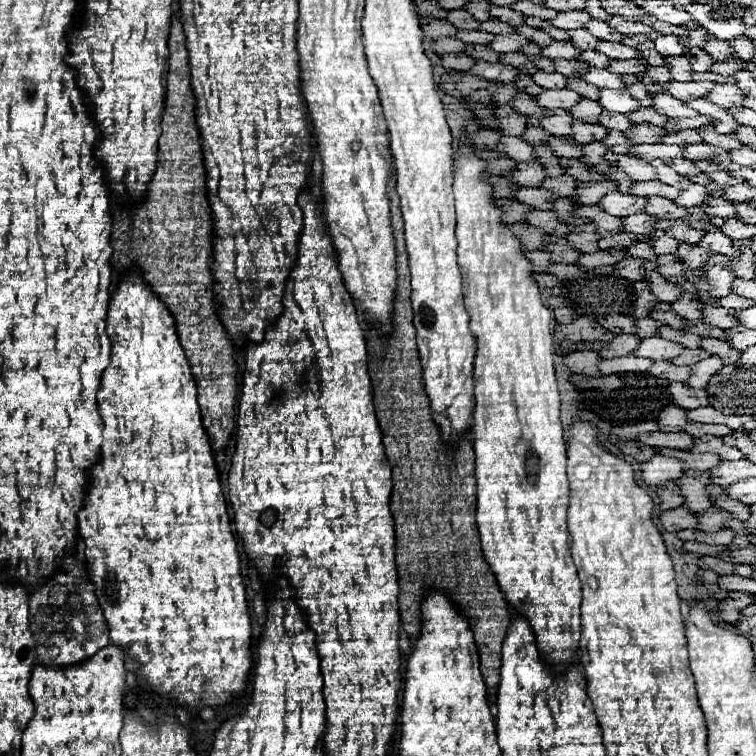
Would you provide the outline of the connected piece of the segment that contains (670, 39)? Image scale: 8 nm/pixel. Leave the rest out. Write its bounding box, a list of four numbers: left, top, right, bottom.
[655,35,685,55]

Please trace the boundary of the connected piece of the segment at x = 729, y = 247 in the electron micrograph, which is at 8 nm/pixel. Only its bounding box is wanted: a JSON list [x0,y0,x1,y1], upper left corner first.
[697,231,737,257]

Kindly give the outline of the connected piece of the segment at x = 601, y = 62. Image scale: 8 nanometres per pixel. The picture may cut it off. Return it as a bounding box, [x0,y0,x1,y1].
[577,51,611,69]

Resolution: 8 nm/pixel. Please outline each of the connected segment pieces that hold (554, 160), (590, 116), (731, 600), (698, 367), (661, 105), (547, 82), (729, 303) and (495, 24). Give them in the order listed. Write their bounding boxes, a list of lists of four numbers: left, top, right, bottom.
[[535,145,565,177],[569,99,601,123],[719,593,755,623],[685,357,723,389],[653,93,697,119],[533,71,567,89],[717,295,753,309],[479,19,515,35]]

